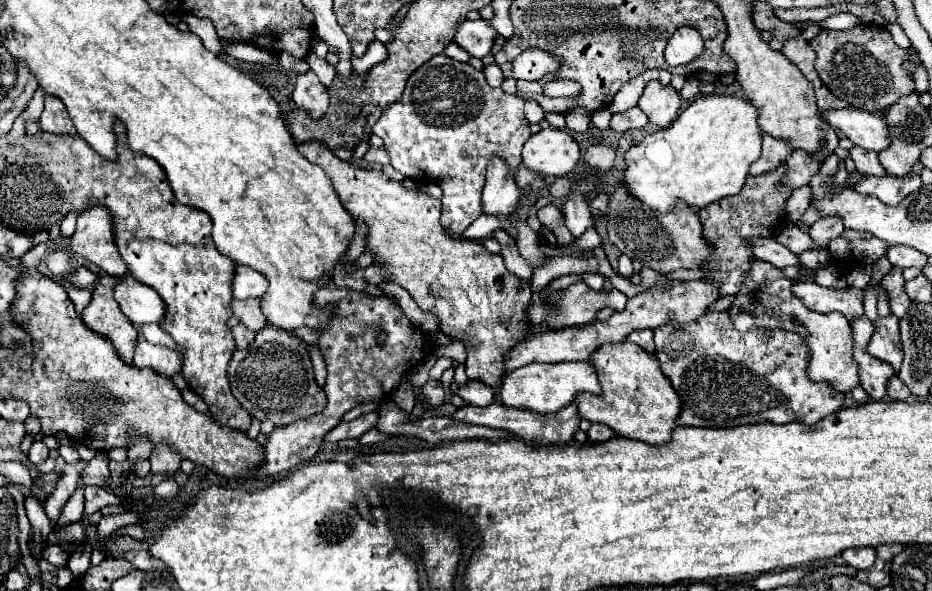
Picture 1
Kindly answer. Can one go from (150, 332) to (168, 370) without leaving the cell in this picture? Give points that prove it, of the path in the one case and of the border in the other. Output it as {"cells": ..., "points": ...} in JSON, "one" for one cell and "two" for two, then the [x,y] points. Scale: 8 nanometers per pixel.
{"cells":"two","points":[[140,337],[142,339],[148,340],[151,344],[166,346],[167,348],[171,348],[171,350],[176,350],[178,353],[181,354]]}

